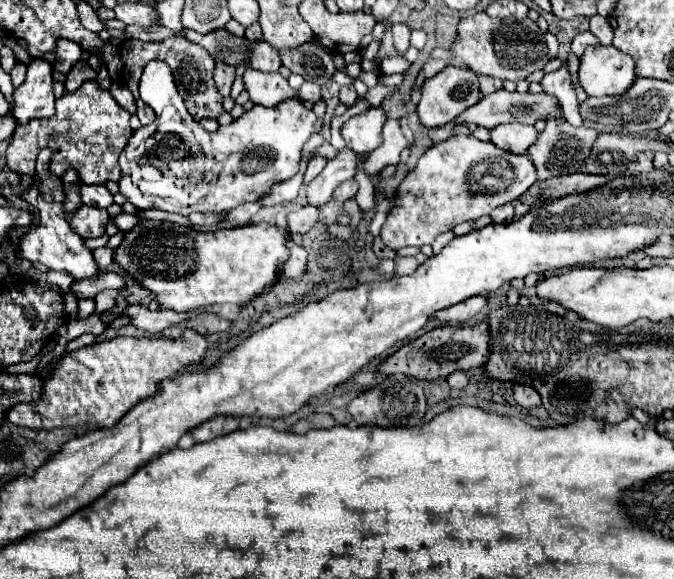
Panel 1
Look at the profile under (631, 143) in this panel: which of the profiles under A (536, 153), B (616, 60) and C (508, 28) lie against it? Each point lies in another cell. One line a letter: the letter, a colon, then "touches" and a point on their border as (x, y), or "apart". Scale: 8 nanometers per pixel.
A: touches (590, 152)
B: apart
C: apart

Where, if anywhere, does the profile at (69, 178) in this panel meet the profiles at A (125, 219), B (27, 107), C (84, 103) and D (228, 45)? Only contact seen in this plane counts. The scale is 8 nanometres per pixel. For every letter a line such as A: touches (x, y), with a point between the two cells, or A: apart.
A: apart
B: apart
C: touches (76, 173)
D: apart

